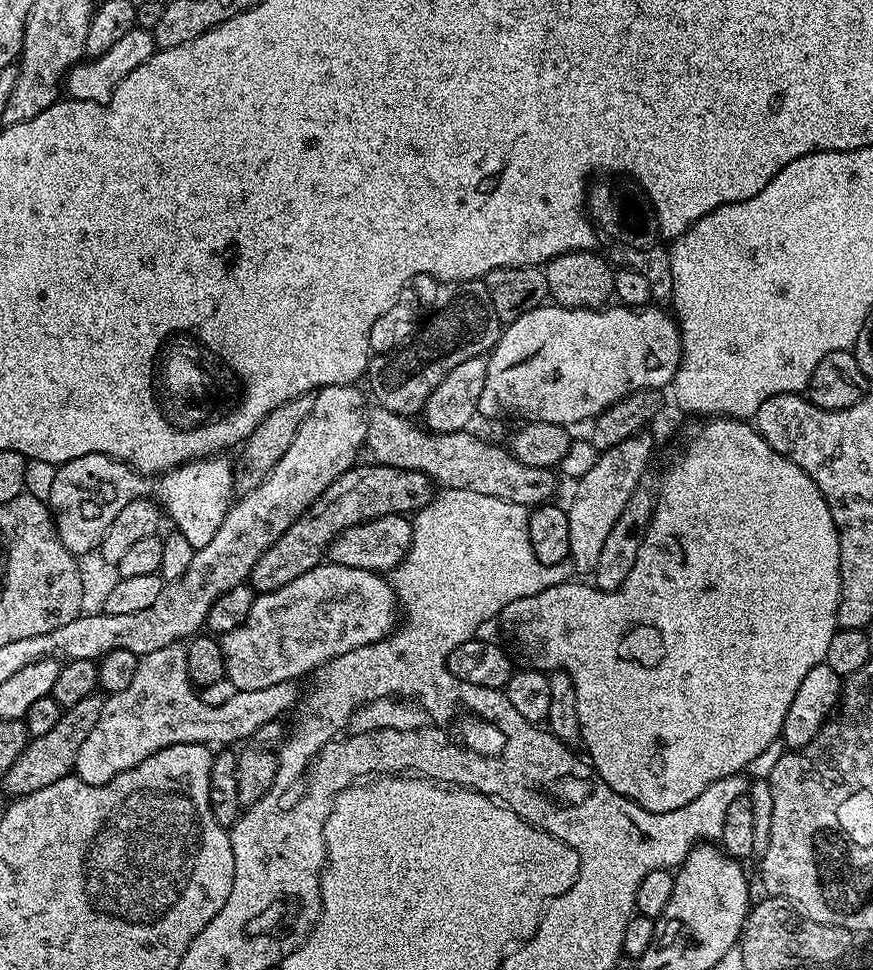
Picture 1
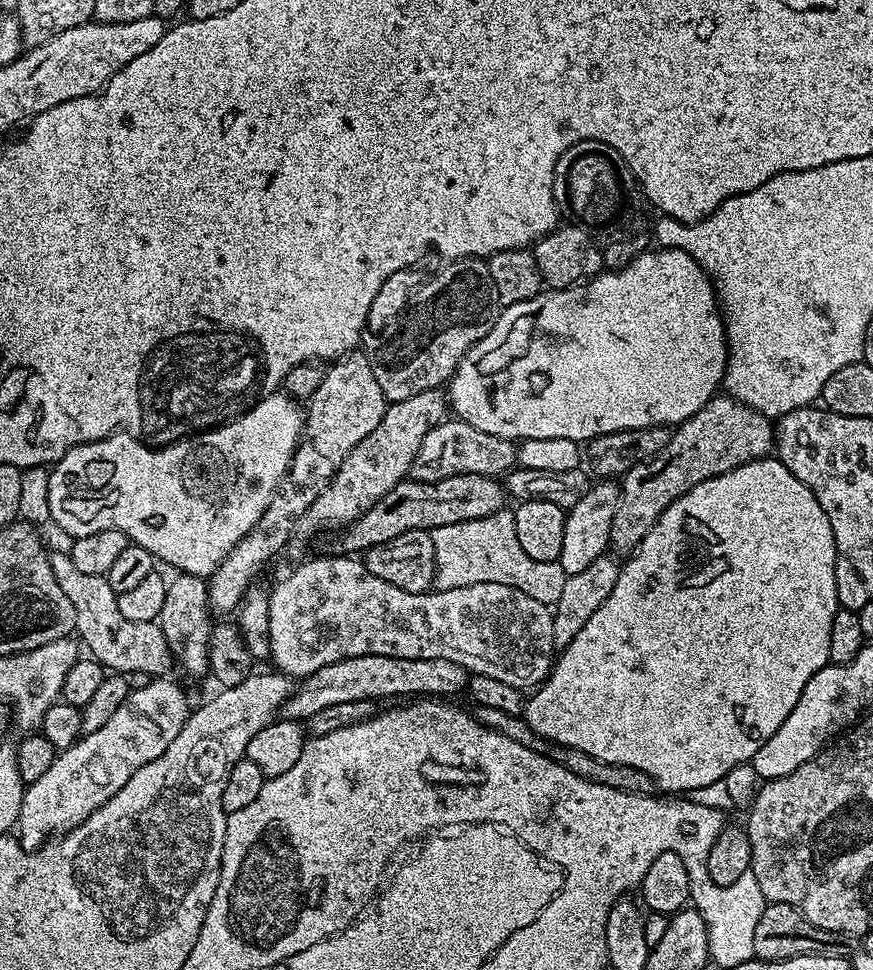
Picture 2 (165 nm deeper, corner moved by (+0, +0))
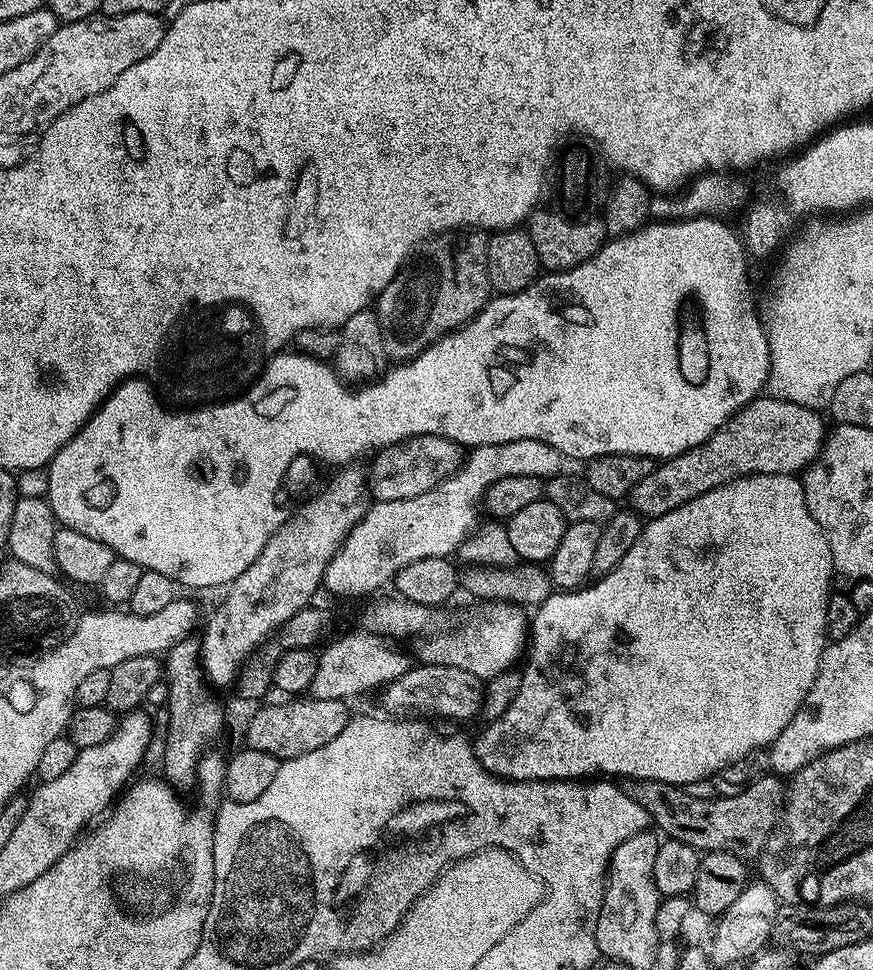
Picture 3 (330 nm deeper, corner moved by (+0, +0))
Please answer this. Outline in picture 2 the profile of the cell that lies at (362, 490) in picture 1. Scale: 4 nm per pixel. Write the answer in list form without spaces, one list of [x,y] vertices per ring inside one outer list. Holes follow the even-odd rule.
[[[454,474],[438,482],[424,482],[405,478],[394,486],[370,510],[366,510],[339,533],[335,551],[340,554],[363,554],[369,548],[406,530],[427,532],[438,526],[454,526],[454,522],[470,522],[501,511],[505,507],[506,488],[497,477],[482,474]]]

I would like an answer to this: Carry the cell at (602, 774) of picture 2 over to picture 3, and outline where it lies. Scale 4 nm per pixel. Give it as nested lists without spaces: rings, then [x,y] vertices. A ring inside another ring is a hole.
[[[775,774],[758,778],[750,787],[744,788],[742,794],[734,794],[733,796],[716,796],[715,798],[711,795],[708,795],[709,797],[695,796],[692,793],[695,791],[689,790],[687,787],[658,782],[657,780],[628,780],[626,791],[630,798],[634,798],[634,802],[638,802],[638,806],[642,806],[646,810],[649,821],[653,825],[657,824],[655,827],[667,839],[686,842],[697,848],[701,853],[729,852],[741,858],[759,857],[768,845],[772,833],[777,831],[782,820],[782,809],[786,804],[785,785],[782,783],[781,777]]]

